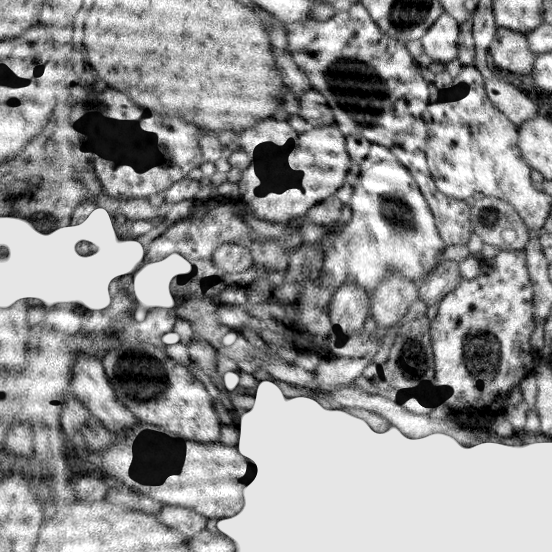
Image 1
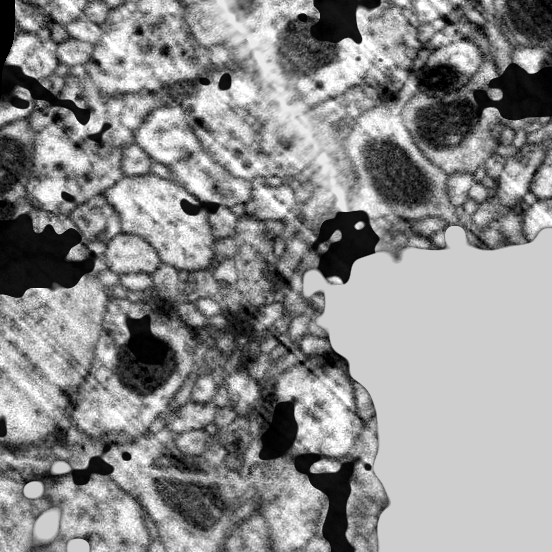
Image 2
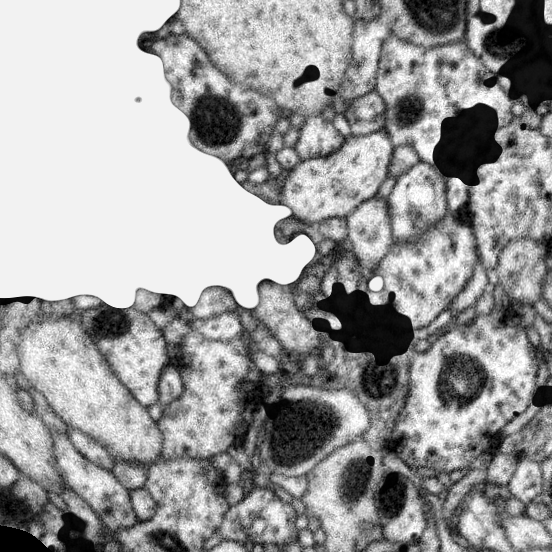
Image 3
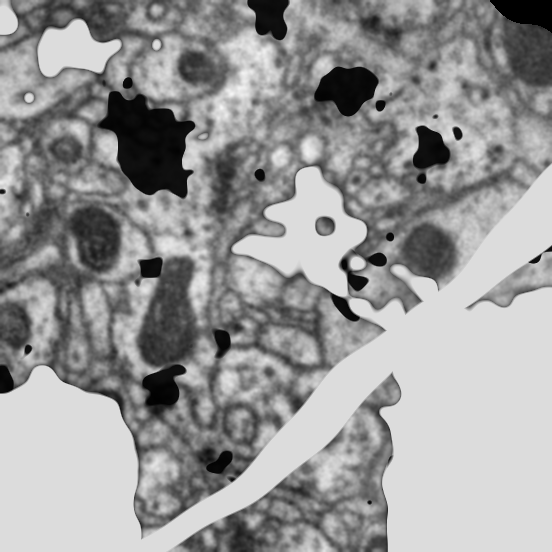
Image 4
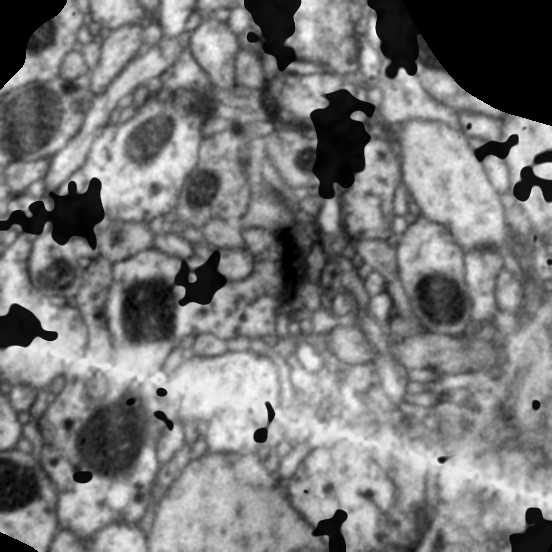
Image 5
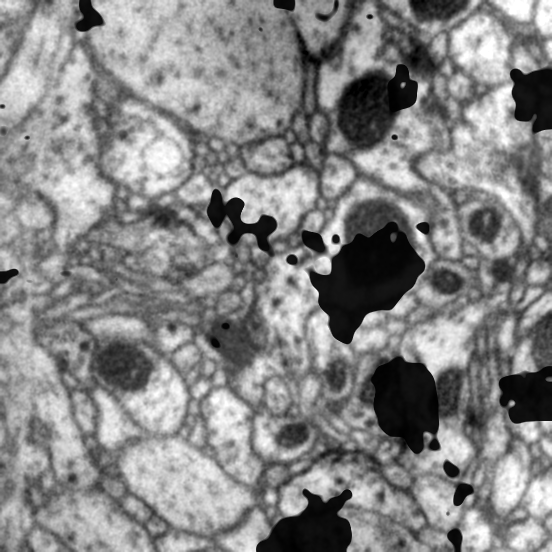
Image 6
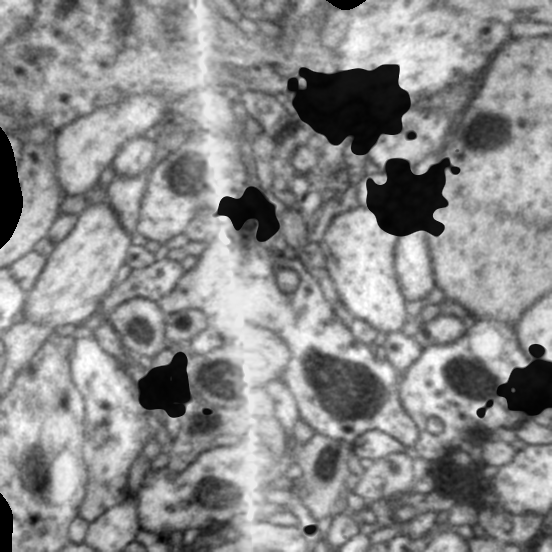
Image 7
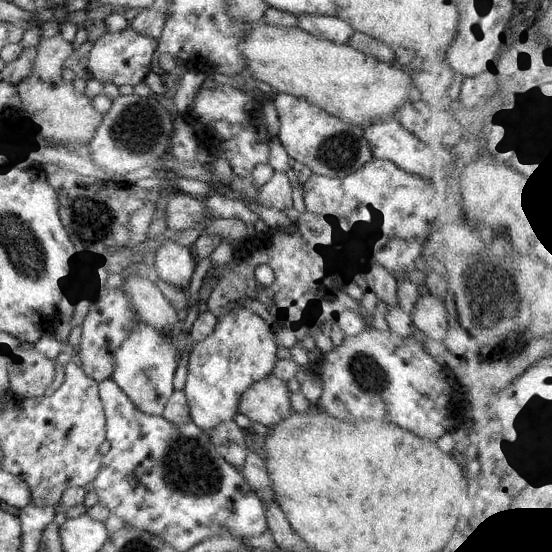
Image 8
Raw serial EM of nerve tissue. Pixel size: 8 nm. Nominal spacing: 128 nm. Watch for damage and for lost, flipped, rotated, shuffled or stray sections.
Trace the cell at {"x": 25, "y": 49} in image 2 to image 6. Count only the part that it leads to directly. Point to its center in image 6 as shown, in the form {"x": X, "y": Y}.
{"x": 480, "y": 43}

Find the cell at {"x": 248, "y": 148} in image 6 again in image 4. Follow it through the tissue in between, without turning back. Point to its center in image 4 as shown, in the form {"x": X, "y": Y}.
{"x": 299, "y": 294}

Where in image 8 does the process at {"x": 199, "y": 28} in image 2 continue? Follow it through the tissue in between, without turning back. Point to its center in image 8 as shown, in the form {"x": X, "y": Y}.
{"x": 31, "y": 372}

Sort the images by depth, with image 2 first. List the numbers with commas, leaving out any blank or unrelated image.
2, 3, 8, 1, 5, 6, 7, 4

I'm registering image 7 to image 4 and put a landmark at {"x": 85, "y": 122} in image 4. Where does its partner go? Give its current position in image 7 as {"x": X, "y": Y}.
{"x": 133, "y": 293}

